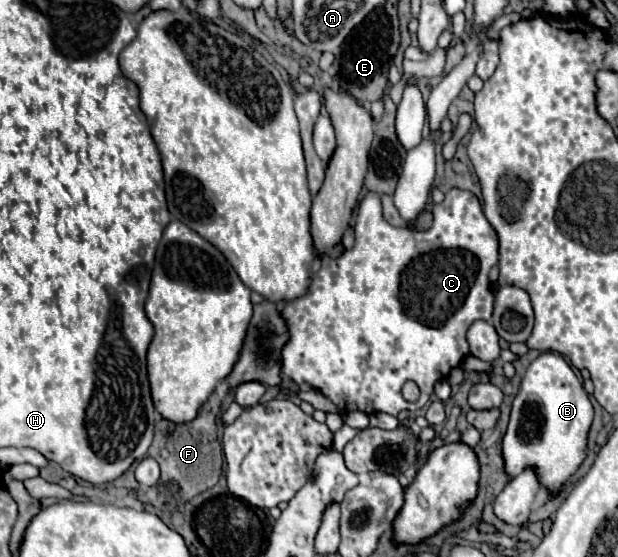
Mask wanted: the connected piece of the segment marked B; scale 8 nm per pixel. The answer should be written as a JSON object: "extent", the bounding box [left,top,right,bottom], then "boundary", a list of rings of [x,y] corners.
{"extent":[503,352,593,496],"boundary":[[[557,352],[537,356],[521,380],[519,392],[513,400],[509,426],[503,436],[503,462],[507,478],[517,476],[525,464],[537,464],[541,484],[545,484],[545,490],[551,496],[557,496],[587,458],[591,422],[593,404],[563,356]]]}

